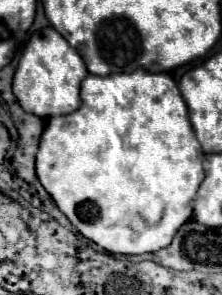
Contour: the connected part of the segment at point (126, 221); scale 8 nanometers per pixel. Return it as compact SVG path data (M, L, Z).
M135 69L133 73L111 73L107 77L99 77L99 75L87 75L85 81L81 83L81 107L69 115L61 115L61 117L51 117L45 125L45 131L41 135L41 145L37 151L37 177L41 181L41 185L45 187L45 191L53 197L55 205L59 207L59 211L71 221L71 225L89 241L93 241L95 245L99 245L101 249L105 249L111 255L139 255L139 253L155 253L163 247L167 247L177 229L187 223L193 215L193 199L195 193L201 185L201 181L205 179L205 171L203 171L203 151L201 145L193 133L193 127L189 125L189 111L185 105L185 99L181 97L181 91L177 89L177 83L173 81L173 77L169 77L167 73L149 73L147 69Z

